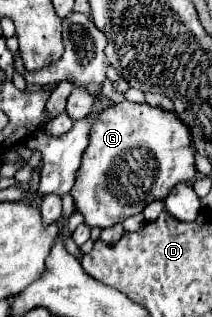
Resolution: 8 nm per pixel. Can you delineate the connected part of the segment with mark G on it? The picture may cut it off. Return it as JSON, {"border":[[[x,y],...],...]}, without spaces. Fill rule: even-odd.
{"border":[[[123,101],[95,117],[71,197],[89,227],[107,229],[141,213],[151,201],[165,199],[177,183],[191,181],[195,173],[195,147],[187,125],[171,111]]]}

